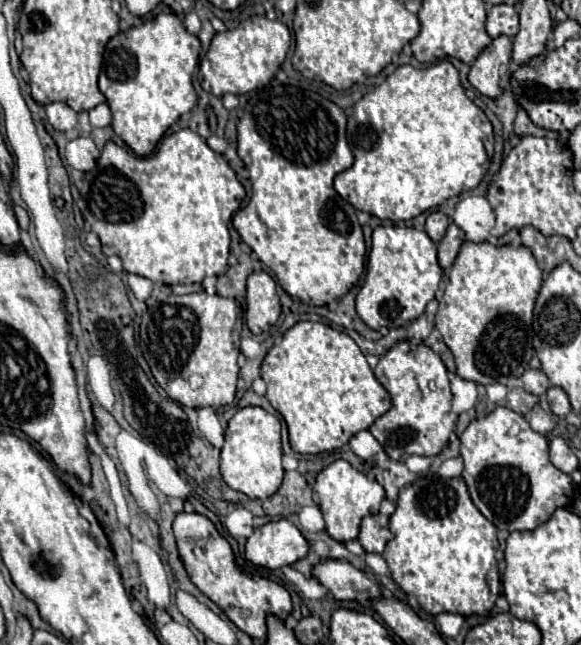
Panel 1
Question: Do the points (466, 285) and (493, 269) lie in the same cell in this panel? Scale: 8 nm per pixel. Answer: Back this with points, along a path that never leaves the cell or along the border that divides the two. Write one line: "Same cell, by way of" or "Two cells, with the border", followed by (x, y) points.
Same cell, by way of (482, 276)

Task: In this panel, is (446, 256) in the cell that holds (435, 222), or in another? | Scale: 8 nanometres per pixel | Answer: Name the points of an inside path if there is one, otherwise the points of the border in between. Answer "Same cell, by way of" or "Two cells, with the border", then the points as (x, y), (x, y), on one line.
Two cells, with the border (438, 245), (439, 242), (444, 238), (444, 235), (446, 234), (446, 231), (448, 230), (448, 227), (450, 226), (451, 222)

